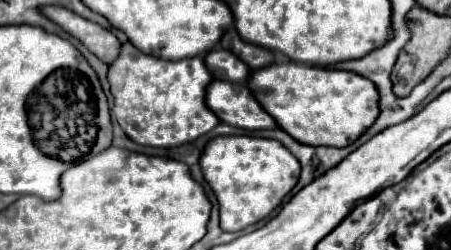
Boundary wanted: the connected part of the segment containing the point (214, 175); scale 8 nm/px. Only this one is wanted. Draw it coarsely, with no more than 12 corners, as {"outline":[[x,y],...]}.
{"outline":[[214,137],[200,167],[222,231],[268,217],[294,189],[280,141]]}

